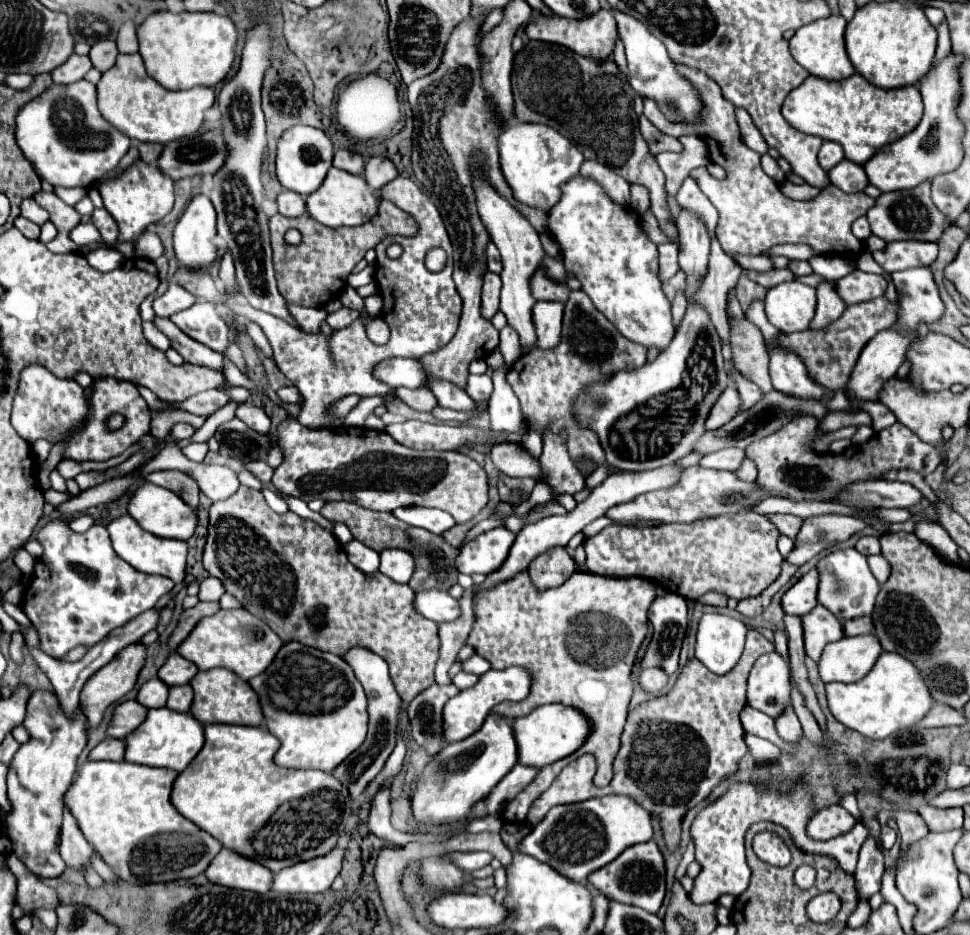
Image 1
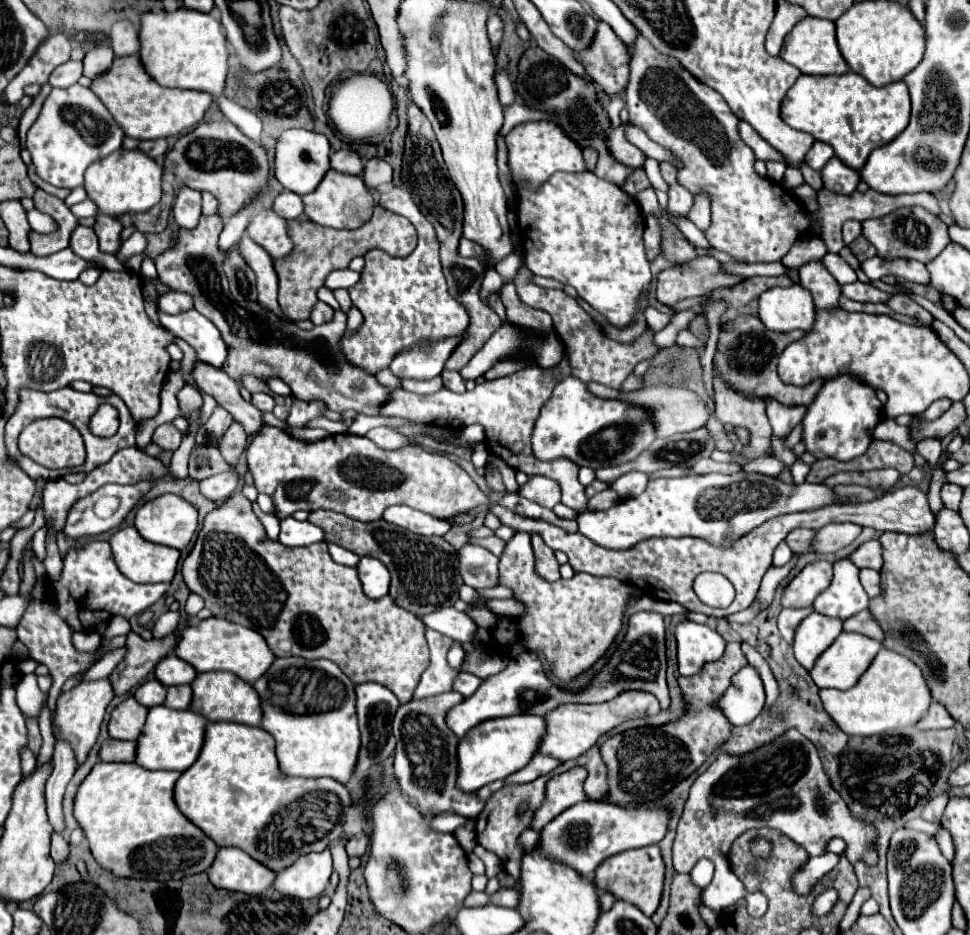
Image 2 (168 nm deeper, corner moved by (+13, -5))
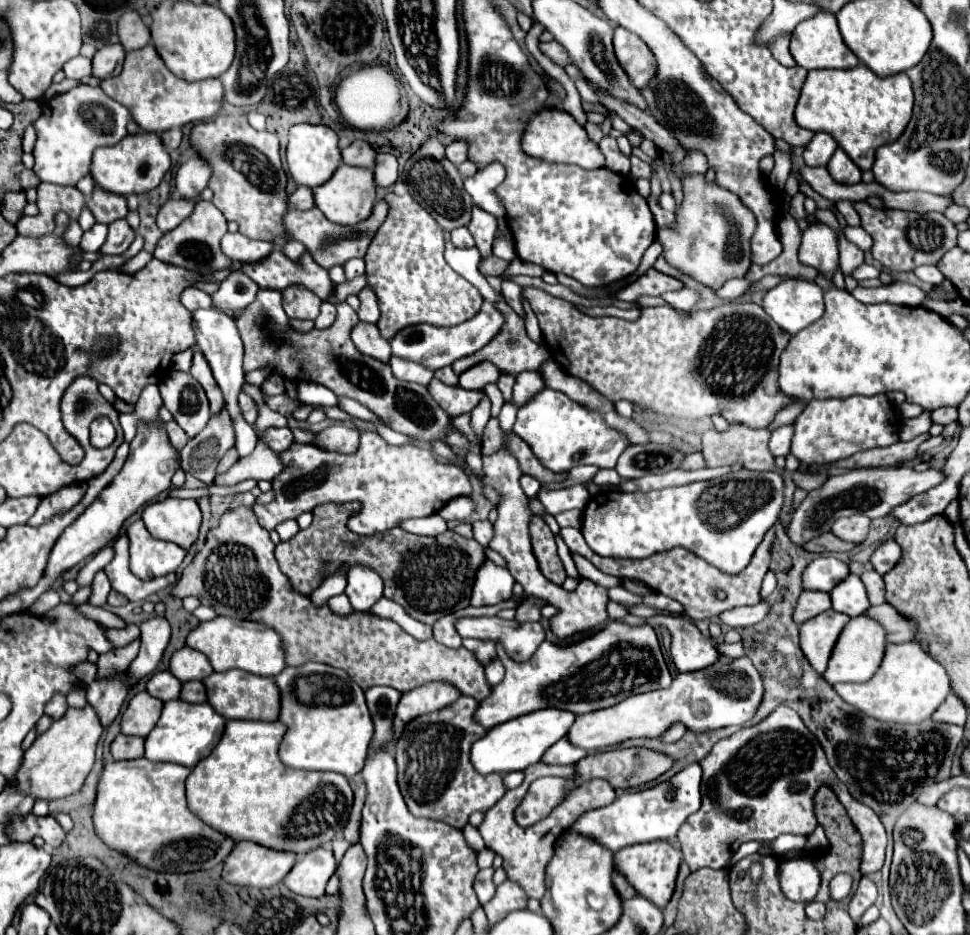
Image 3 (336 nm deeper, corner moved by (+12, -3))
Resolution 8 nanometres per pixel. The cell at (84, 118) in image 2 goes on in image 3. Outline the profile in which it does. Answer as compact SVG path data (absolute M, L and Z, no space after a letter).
M76 85L70 91L52 97L42 105L42 115L36 121L38 139L34 145L34 173L44 183L76 185L78 179L88 175L92 153L102 145L116 145L128 135L126 123L130 111L108 97L102 87Z

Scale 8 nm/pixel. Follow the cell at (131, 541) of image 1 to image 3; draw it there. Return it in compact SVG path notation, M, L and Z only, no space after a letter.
M138 519L128 527L130 537L130 569L140 579L154 579L178 569L186 551L174 543L160 541L148 533L144 521Z

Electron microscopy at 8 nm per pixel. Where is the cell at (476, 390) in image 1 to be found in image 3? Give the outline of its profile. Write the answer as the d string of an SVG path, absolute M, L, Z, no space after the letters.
M442 367L442 369L436 369L434 371L434 377L448 383L448 385L456 385L458 383L458 375L450 369L450 367Z

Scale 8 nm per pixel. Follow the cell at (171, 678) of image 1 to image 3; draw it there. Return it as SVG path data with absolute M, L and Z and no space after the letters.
M184 647L178 649L172 659L170 659L170 671L180 677L180 681L192 681L192 679L204 679L208 677L214 669L208 663L208 657L204 657L204 653Z

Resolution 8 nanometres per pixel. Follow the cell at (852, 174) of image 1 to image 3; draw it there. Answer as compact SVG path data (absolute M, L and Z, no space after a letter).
M836 149L836 153L832 155L832 159L830 159L830 163L828 163L828 171L830 171L830 175L832 175L832 179L834 181L838 181L838 183L858 183L860 181L860 175L862 175L862 171L860 171L860 167L846 155L846 151L844 149Z

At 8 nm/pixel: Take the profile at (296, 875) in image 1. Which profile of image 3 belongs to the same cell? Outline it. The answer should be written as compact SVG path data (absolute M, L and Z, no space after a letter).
M316 849L306 853L286 875L284 883L294 893L304 897L322 897L328 879L336 871L336 861L330 849Z

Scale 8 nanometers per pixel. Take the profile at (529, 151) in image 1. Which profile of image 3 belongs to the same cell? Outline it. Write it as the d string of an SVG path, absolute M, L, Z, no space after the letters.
M542 109L526 127L526 133L522 137L522 149L532 155L540 157L544 161L552 163L574 163L584 169L598 169L604 167L604 155L600 147L590 141L584 127L566 111L562 109Z

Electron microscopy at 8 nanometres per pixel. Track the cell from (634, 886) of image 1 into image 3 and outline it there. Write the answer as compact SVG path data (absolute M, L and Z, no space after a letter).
M652 841L652 843L624 847L614 857L616 857L616 869L626 875L630 885L642 897L648 897L648 901L652 901L654 905L660 905L660 909L664 909L676 887L676 877L678 877L680 863L682 863L680 849L670 845L668 841Z

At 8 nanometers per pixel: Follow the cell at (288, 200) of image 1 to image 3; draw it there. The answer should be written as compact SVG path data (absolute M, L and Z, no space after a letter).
M298 187L290 195L290 209L312 209L314 207L314 193L310 187Z

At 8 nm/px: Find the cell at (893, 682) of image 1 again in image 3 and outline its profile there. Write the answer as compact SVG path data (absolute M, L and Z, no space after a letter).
M918 641L890 643L886 647L886 655L882 659L880 669L870 681L836 683L834 689L840 693L844 701L854 705L862 713L868 713L870 717L888 723L920 723L932 717L932 713L952 691L946 669L936 659L932 659Z

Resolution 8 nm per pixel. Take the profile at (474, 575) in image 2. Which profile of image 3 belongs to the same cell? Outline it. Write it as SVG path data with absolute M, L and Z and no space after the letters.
M486 561L476 573L476 585L472 591L472 607L496 605L500 601L508 601L512 597L514 577L506 567L498 567L492 561Z

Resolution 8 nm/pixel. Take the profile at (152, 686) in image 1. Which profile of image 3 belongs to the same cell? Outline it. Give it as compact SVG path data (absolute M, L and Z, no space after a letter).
M162 671L162 673L154 673L148 683L146 683L146 691L160 699L160 701L170 701L170 699L178 699L180 697L180 689L182 683L170 673L170 671Z

